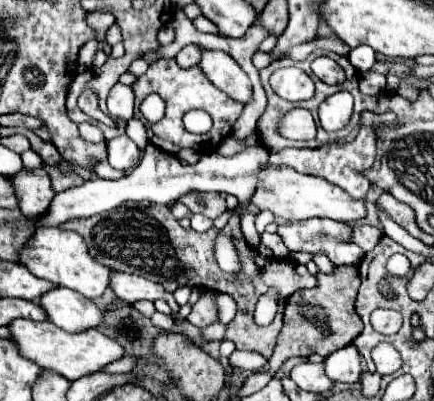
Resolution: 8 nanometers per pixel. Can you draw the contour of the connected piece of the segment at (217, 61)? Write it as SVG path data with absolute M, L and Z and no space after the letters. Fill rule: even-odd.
M202 50L202 58L198 62L200 70L206 74L206 78L226 92L230 98L238 102L250 102L252 100L252 84L250 78L244 74L244 70L236 64L232 56L220 50Z

